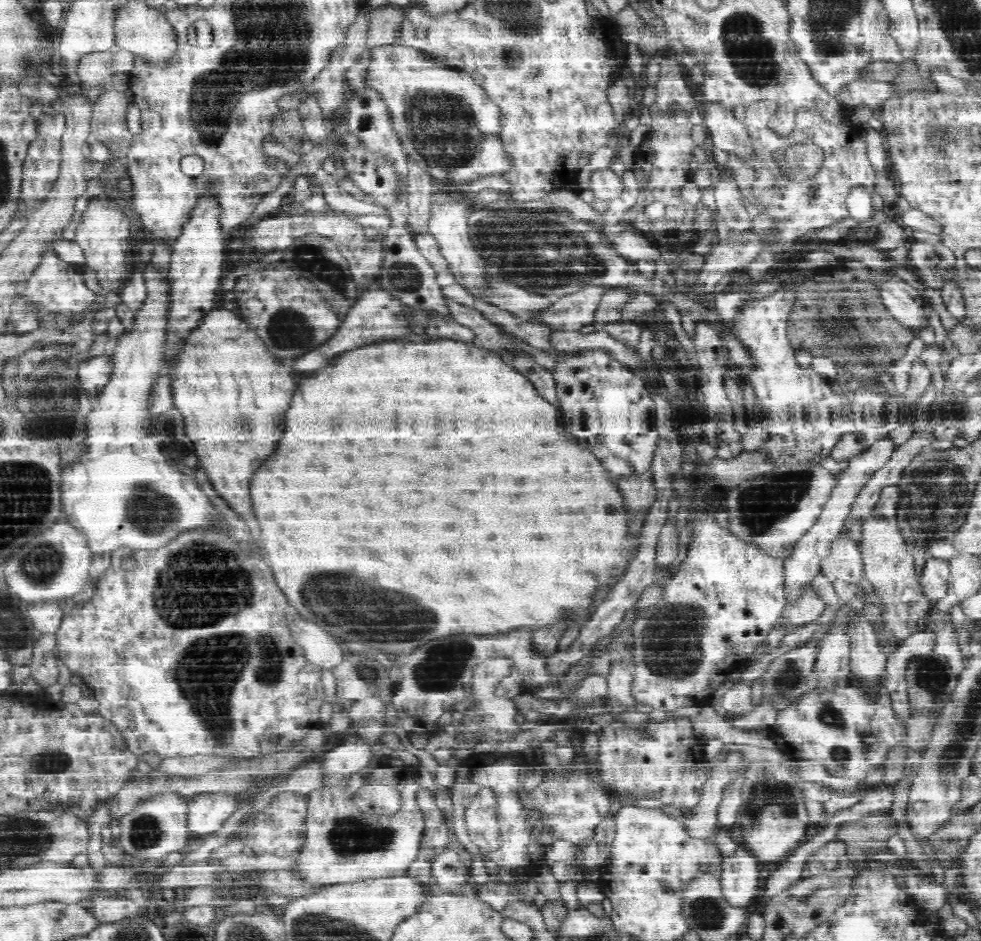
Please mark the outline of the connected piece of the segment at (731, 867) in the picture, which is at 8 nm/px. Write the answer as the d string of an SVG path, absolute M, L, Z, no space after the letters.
M738 850L734 856L724 856L724 870L719 878L720 892L730 908L746 908L758 894L758 864Z

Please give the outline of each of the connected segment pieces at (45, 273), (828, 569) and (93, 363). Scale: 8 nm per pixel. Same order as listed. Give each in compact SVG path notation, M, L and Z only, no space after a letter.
M48 252L46 258L42 260L42 264L36 267L36 270L27 278L32 280L28 282L28 296L20 296L20 300L26 300L26 302L34 302L40 306L39 318L49 312L60 312L66 316L72 314L79 314L84 311L88 306L97 300L97 296L94 296L86 283L81 279L81 275L76 273L74 266L64 262L56 252Z
M837 534L828 542L827 553L818 559L819 574L829 578L840 601L857 597L857 587L864 572L857 543L847 534Z
M104 352L100 356L87 356L78 361L78 376L92 398L96 398L104 391L104 386L110 382L114 370L114 353Z

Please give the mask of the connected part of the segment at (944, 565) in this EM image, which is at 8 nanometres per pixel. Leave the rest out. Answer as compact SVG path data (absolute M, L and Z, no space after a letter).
M927 556L918 576L923 594L931 602L946 599L950 588L950 563L948 560Z

